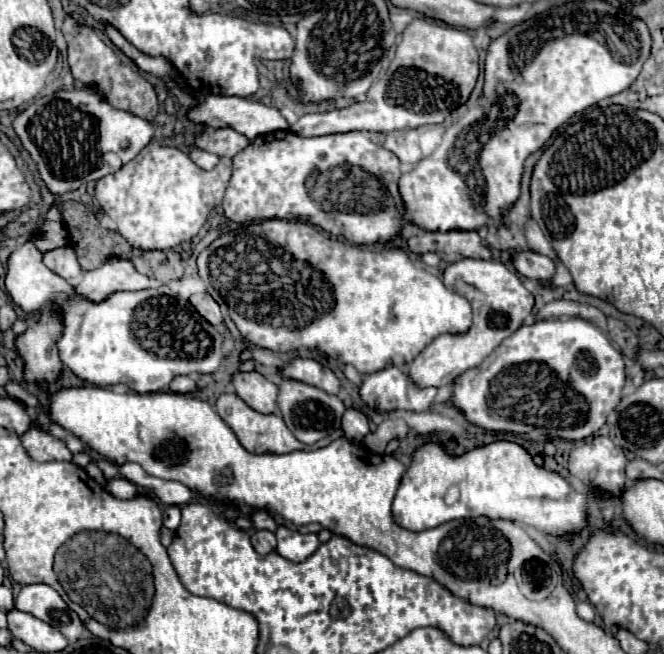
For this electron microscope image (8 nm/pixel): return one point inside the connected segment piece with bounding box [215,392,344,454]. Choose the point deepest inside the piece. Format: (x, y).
(258, 433)

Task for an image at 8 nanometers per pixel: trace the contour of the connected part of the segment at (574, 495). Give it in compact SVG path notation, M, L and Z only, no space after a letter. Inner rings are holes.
M493 442L475 448L459 458L451 458L437 444L425 444L413 454L397 496L393 518L407 530L421 532L459 518L505 518L537 528L545 534L577 532L587 522L587 502L591 494L575 492L565 478L537 466L527 450L513 442ZM449 488L459 488L459 496L449 498Z

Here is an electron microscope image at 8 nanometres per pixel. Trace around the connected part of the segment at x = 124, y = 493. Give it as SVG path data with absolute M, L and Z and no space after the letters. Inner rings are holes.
M113 478L113 480L109 480L107 484L105 484L105 490L107 492L111 492L115 498L133 498L135 494L139 494L141 490L133 484L133 482L129 482L127 478Z

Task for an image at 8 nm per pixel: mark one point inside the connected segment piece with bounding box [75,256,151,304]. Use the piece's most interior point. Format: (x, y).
(116, 274)

